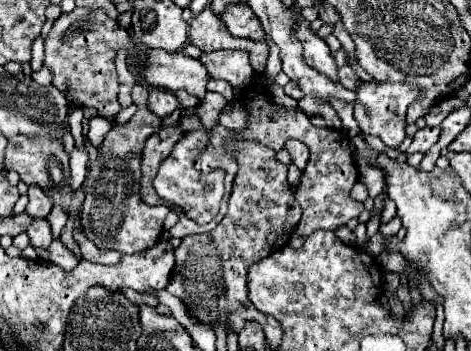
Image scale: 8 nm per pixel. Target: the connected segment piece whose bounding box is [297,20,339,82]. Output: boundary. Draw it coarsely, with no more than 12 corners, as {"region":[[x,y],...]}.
{"region":[[307,20],[299,22],[297,38],[303,44],[305,60],[333,82],[337,64],[329,46]]}

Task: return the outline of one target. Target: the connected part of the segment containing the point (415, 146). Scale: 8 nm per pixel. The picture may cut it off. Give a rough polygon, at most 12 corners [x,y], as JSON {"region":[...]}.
{"region":[[421,128],[415,132],[407,155],[427,152],[437,140],[435,128]]}

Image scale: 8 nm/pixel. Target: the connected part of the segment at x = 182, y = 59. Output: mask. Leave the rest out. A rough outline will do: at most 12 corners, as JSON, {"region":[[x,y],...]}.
{"region":[[147,50],[143,80],[205,100],[211,80],[201,60]]}

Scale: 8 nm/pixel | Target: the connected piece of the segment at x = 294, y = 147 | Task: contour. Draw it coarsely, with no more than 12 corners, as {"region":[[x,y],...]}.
{"region":[[289,140],[285,148],[293,164],[303,170],[309,160],[309,148],[299,140]]}

